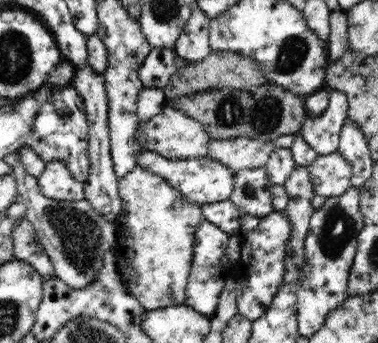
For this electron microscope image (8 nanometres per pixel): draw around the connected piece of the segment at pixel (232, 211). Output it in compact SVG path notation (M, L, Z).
M230 199L201 204L203 219L230 236L243 237L257 227L260 218L241 211Z

